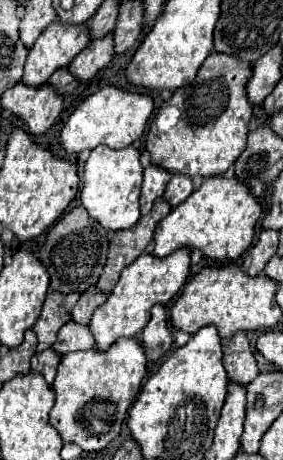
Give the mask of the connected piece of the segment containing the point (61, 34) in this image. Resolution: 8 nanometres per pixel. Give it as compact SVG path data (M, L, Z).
M59 21L51 23L29 49L25 61L23 83L43 85L53 71L67 67L77 53L81 53L89 43L89 33L85 25L63 25Z

